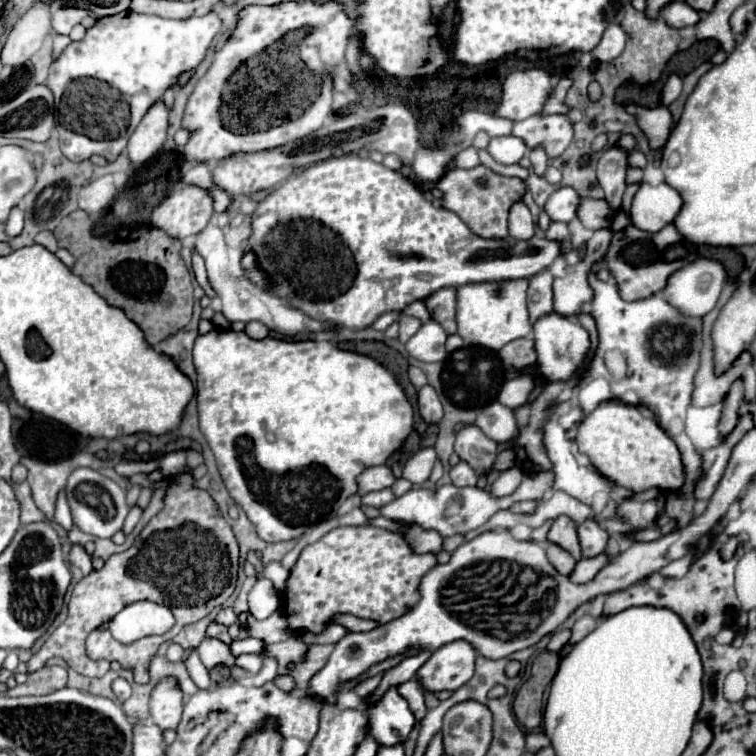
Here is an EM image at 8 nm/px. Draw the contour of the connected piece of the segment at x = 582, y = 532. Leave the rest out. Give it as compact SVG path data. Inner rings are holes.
M591 518L581 522L581 524L577 524L577 536L579 536L579 542L581 542L583 558L591 558L591 556L601 554L605 550L605 546L607 546L607 540L609 540L607 530L603 530Z

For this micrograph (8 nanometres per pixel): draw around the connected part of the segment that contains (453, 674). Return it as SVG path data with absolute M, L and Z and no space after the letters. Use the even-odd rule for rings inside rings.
M457 640L437 648L417 676L421 676L423 686L431 692L457 690L473 676L475 658L475 648L465 640Z

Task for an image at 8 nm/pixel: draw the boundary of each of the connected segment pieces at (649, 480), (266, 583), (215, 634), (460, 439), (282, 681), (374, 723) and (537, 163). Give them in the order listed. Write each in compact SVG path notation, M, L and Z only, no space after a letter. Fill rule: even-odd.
M615 400L601 402L589 416L579 422L575 442L579 446L579 452L583 452L591 460L591 464L617 486L625 486L633 492L643 492L649 488L677 490L683 484L683 464L675 442L651 418L645 418L637 406L627 406Z
M259 578L249 592L249 614L255 616L257 620L265 620L279 606L281 606L281 596L275 590L273 582L267 578Z
M211 622L211 624L207 626L207 636L209 636L209 638L219 638L219 640L223 640L223 642L227 642L227 644L233 642L231 636L227 634L227 628L221 626L219 622Z
M465 424L457 432L455 452L475 470L489 470L497 458L497 442L487 438L479 426Z
M279 674L279 676L275 676L273 684L275 684L277 688L281 688L283 692L293 692L293 690L295 690L295 682L293 682L291 674Z
M391 686L375 704L367 704L365 714L369 716L369 734L381 746L403 742L417 722L407 700L399 696L395 686ZM395 730L399 734L395 734Z
M543 148L533 150L533 152L529 154L529 160L531 160L531 170L533 170L537 176L543 176L543 172L545 172L545 168L547 168L547 162L549 162L545 150L543 150Z

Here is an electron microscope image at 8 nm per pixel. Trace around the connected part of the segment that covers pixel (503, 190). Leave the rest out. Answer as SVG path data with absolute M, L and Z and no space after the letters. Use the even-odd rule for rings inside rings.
M483 164L461 170L449 170L439 182L437 188L443 192L443 208L455 212L475 234L483 238L507 238L507 216L509 206L523 198L525 184L519 178L507 178L491 172ZM483 182L483 184L481 184Z

